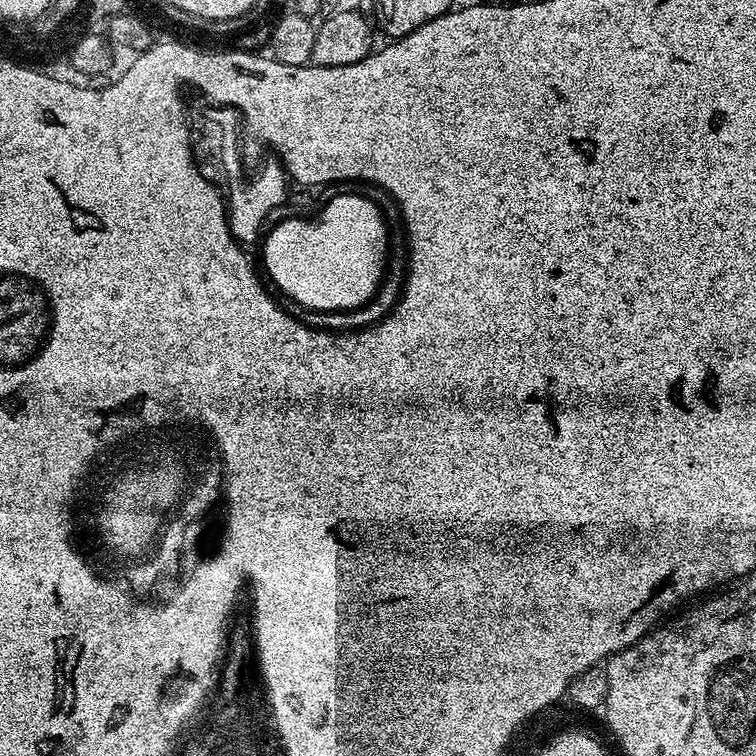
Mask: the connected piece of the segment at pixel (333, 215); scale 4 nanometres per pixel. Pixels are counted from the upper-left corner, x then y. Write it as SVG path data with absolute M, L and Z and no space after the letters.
M344 196L336 204L326 204L326 211L316 224L300 224L300 220L280 224L272 232L272 240L268 240L268 268L272 268L276 284L284 292L292 292L296 300L312 304L312 308L352 308L352 304L368 300L372 288L376 288L376 280L380 280L380 264L384 264L384 224L380 224L377 210L372 204L364 204L364 200L356 200L356 196Z

